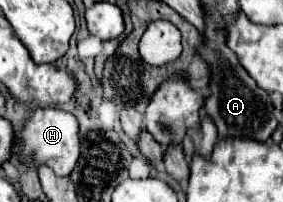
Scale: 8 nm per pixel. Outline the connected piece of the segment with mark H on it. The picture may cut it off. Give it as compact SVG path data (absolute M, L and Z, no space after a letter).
M56 107L36 109L34 115L24 123L22 141L24 141L24 145L20 149L20 159L32 167L36 167L40 163L50 165L56 175L70 175L70 171L74 169L74 165L80 157L78 119L72 113L56 109Z

